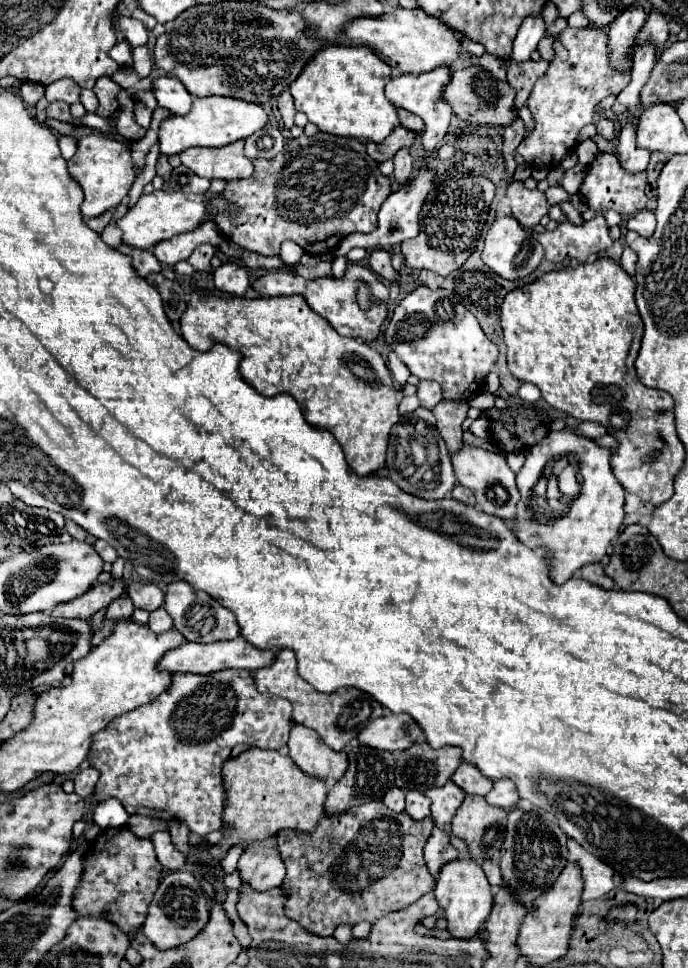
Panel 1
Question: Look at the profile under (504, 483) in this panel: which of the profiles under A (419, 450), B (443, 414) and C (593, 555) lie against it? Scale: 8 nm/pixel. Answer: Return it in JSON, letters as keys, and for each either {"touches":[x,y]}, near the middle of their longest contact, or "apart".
{"A":{"touches":[452,467]},"B":{"touches":[457,449]},"C":{"touches":[519,497]}}

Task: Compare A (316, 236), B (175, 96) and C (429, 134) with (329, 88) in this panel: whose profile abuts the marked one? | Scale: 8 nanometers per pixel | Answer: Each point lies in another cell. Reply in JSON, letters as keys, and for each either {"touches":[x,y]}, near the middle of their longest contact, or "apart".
{"A":{"touches":[342,136]},"B":"apart","C":{"touches":[386,96]}}

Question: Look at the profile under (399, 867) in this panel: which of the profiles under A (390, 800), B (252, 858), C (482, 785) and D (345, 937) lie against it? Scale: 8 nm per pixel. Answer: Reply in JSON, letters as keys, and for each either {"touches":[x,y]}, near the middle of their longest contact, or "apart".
{"A":{"touches":[389,808]},"B":{"touches":[281,860]},"C":"apart","D":{"touches":[340,924]}}

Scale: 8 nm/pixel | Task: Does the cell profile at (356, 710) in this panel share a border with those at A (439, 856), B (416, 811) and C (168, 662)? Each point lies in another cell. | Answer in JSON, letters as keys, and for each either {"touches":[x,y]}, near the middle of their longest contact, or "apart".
{"A":"apart","B":"apart","C":{"touches":[265,666]}}

